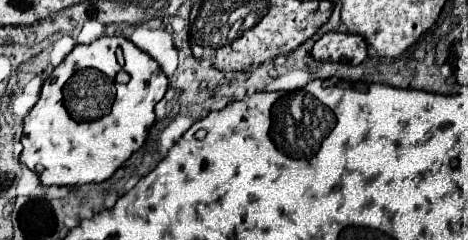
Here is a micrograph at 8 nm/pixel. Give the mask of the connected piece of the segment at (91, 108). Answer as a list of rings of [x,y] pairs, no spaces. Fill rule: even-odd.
[[[102,37],[90,45],[76,45],[46,79],[38,103],[24,119],[24,149],[20,161],[40,177],[44,187],[102,183],[146,143],[148,131],[156,121],[154,105],[164,97],[166,89],[168,79],[158,63],[130,39]],[[118,47],[122,47],[124,53],[124,71],[130,73],[126,85],[114,81],[120,71],[114,55]],[[104,115],[106,119],[100,119]],[[74,119],[98,119],[98,123],[74,123]]]

